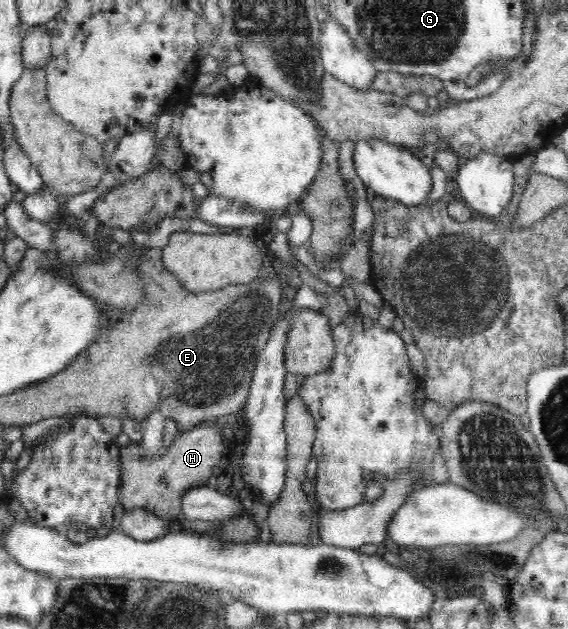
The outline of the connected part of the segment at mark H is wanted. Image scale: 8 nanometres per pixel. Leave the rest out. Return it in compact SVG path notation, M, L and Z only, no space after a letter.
M212 421L197 425L176 435L169 448L160 455L145 455L140 443L129 441L120 448L121 493L124 510L135 508L154 513L164 520L176 519L182 515L182 495L191 488L202 487L222 454L222 433Z

